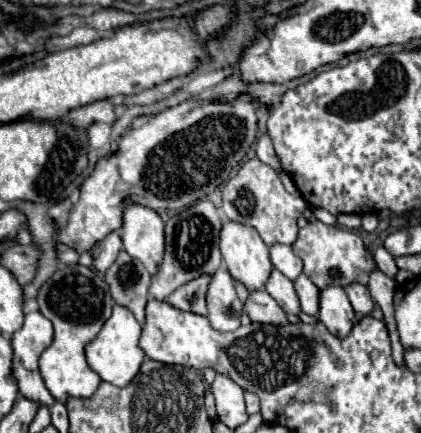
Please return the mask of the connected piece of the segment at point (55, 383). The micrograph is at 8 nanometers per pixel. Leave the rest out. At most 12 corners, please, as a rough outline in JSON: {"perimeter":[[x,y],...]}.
{"perimeter":[[79,264],[41,286],[55,326],[39,358],[59,402],[91,398],[101,376],[85,346],[113,310],[105,280]]}

